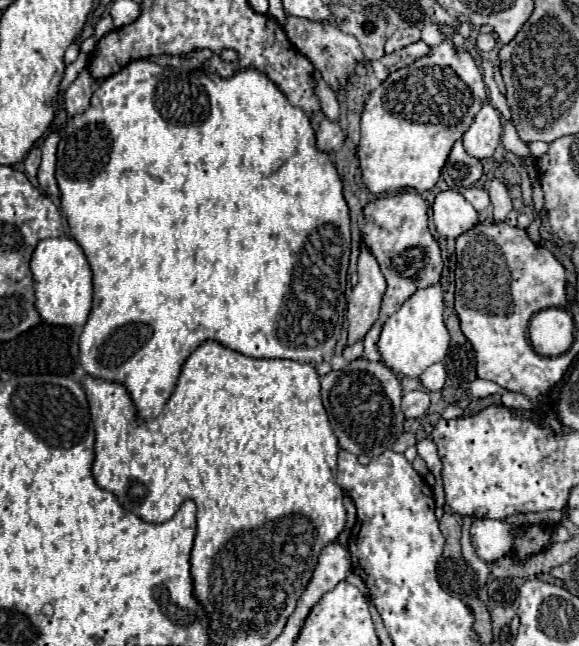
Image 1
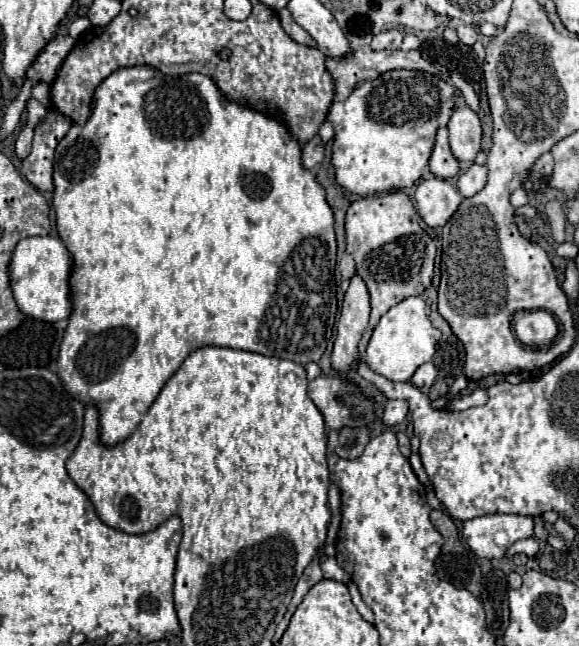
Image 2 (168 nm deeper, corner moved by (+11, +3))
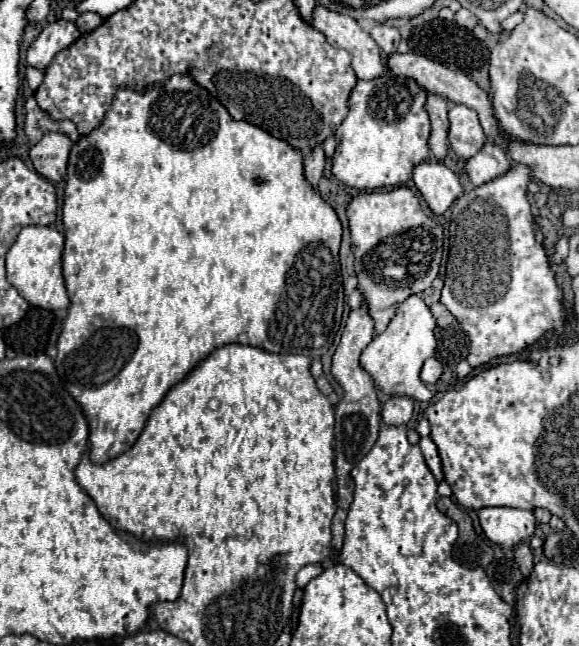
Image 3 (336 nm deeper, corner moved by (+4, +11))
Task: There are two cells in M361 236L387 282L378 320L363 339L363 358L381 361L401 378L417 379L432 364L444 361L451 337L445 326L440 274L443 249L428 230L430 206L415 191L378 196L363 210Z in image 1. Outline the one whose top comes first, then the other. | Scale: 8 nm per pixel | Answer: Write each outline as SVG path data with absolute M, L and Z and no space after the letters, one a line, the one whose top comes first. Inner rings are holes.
M405 190L378 196L378 199L368 202L363 211L361 225L363 245L367 246L372 256L376 258L387 282L378 320L363 339L363 358L379 362L381 357L377 343L384 323L416 290L440 283L444 254L442 249L440 255L438 245L441 245L441 242L436 241L428 230L430 206L421 194Z
M440 283L416 290L384 323L377 348L381 362L396 376L417 379L426 368L445 360L451 337L445 326L442 293Z

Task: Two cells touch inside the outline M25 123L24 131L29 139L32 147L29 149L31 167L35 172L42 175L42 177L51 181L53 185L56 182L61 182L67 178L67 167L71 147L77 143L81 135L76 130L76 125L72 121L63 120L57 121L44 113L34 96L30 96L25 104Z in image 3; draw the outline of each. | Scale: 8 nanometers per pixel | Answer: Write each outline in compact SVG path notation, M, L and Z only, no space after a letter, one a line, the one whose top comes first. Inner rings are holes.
M30 96L26 100L25 117L24 131L32 146L36 145L46 133L50 132L66 135L72 141L72 144L77 143L81 136L78 134L76 125L72 121L57 121L49 117L47 113L44 113L40 109L40 106L38 106L38 102L34 99L34 96Z
M46 133L29 150L31 167L53 185L67 178L72 141L60 133Z

